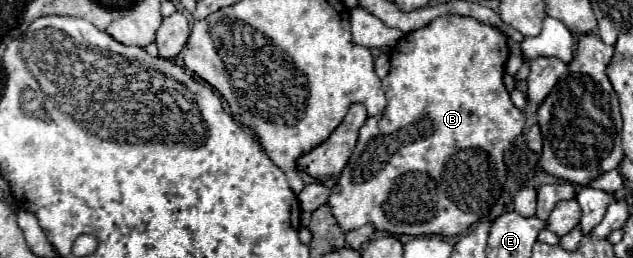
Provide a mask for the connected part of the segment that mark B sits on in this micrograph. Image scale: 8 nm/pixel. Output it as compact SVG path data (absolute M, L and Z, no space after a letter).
M438 16L428 26L400 38L390 52L390 72L382 80L388 104L380 116L368 118L360 128L354 154L328 200L344 232L374 222L386 232L458 236L488 216L506 180L504 150L524 128L524 114L510 102L502 82L508 56L506 38L470 16Z

